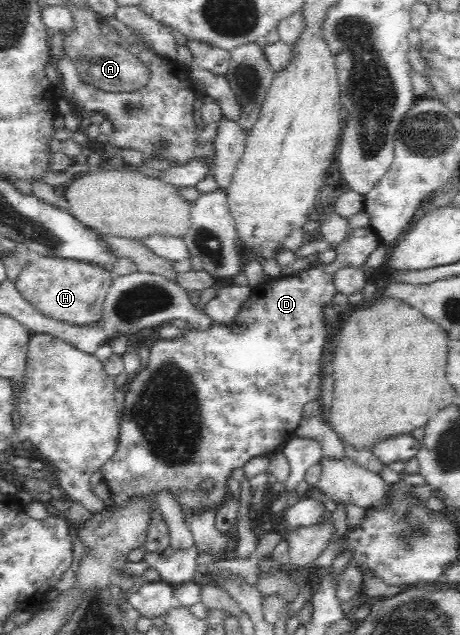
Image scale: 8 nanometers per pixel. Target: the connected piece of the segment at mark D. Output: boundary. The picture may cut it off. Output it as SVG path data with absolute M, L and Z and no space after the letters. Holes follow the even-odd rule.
M373 227L356 228L348 231L346 239L342 239L334 249L337 252L336 259L329 264L314 264L309 269L294 275L286 277L278 277L270 279L260 286L256 286L251 290L248 299L242 303L240 312L232 326L224 326L222 324L214 324L208 330L194 330L193 328L184 332L183 335L175 339L158 339L154 345L144 353L145 363L139 374L126 386L126 403L123 410L123 416L120 424L118 448L112 460L109 460L102 468L103 481L111 489L113 493L113 503L116 505L124 505L128 499L143 495L147 499L154 499L160 489L169 489L174 495L179 497L185 513L192 513L192 509L196 507L215 507L220 505L226 499L229 493L226 481L230 478L232 469L236 467L244 467L248 461L254 457L274 456L286 446L295 435L295 431L302 420L302 407L308 401L318 400L321 395L322 375L322 355L324 355L324 347L328 343L328 333L326 331L326 320L324 311L328 306L332 305L334 296L337 294L335 290L334 278L336 272L345 267L359 268L374 249L382 242ZM234 327L244 327L238 335L234 332Z

